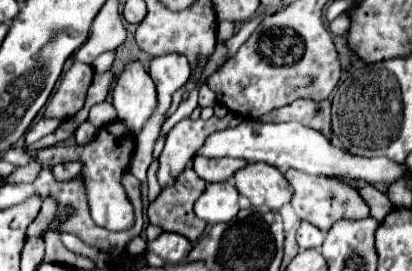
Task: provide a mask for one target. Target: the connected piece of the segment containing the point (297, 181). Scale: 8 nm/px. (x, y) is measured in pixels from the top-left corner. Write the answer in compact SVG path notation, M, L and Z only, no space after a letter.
M286 170L286 180L290 182L294 196L292 196L292 208L298 214L298 218L314 224L316 228L320 228L322 232L328 232L330 226L340 220L340 218L366 218L370 214L368 204L364 202L364 198L360 196L358 188L348 186L346 182L334 178L334 176L310 176L306 172L298 172L298 170Z

